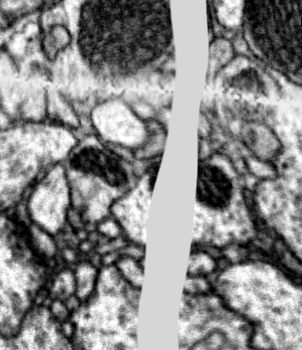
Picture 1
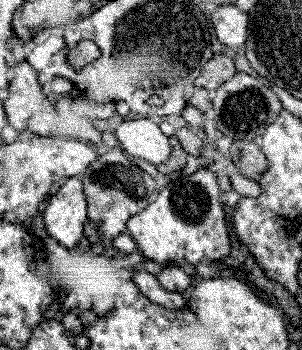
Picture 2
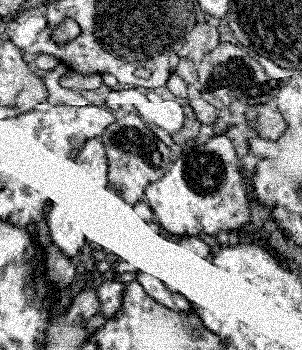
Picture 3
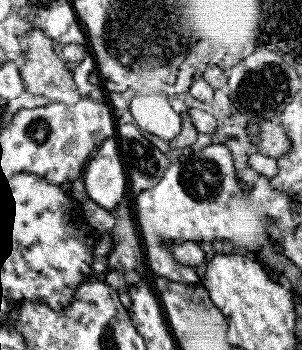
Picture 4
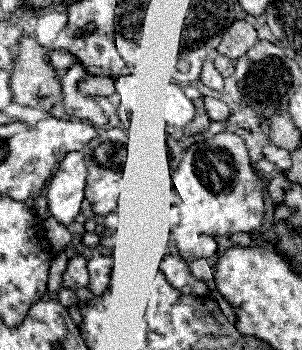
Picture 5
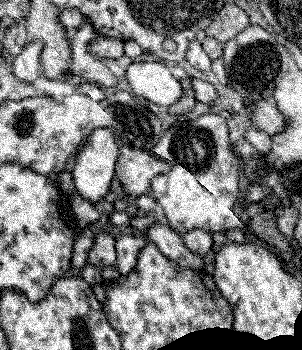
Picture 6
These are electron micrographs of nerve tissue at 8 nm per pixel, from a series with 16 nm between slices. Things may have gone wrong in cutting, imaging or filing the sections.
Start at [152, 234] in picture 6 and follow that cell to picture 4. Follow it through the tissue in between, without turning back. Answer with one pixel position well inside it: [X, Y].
[159, 260]

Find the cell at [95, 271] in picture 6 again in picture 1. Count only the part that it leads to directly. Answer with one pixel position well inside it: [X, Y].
[59, 309]

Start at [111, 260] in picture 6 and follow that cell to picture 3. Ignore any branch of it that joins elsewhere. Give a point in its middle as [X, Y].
[83, 308]

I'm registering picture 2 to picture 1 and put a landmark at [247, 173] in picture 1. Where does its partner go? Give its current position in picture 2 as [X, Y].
[230, 190]

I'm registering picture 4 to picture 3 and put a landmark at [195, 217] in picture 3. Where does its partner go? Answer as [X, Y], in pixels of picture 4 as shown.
[193, 222]

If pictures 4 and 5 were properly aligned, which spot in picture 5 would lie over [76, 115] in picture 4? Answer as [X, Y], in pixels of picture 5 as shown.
[37, 133]

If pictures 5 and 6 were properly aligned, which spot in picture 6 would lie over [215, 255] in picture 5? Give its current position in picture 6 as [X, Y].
[212, 251]

